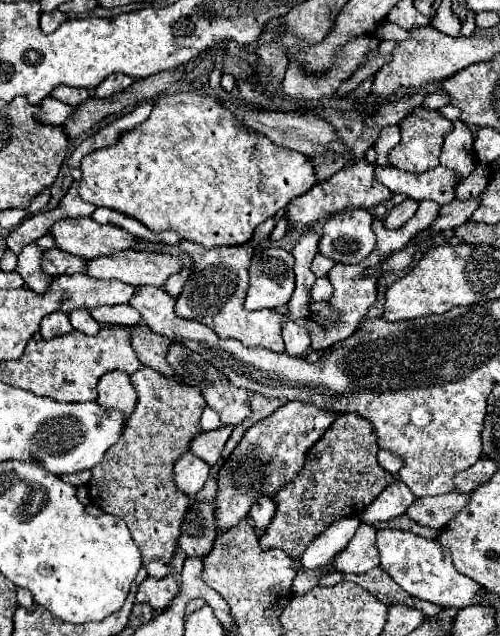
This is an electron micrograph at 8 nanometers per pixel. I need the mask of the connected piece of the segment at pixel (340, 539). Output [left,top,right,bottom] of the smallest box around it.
[300,516,360,568]

